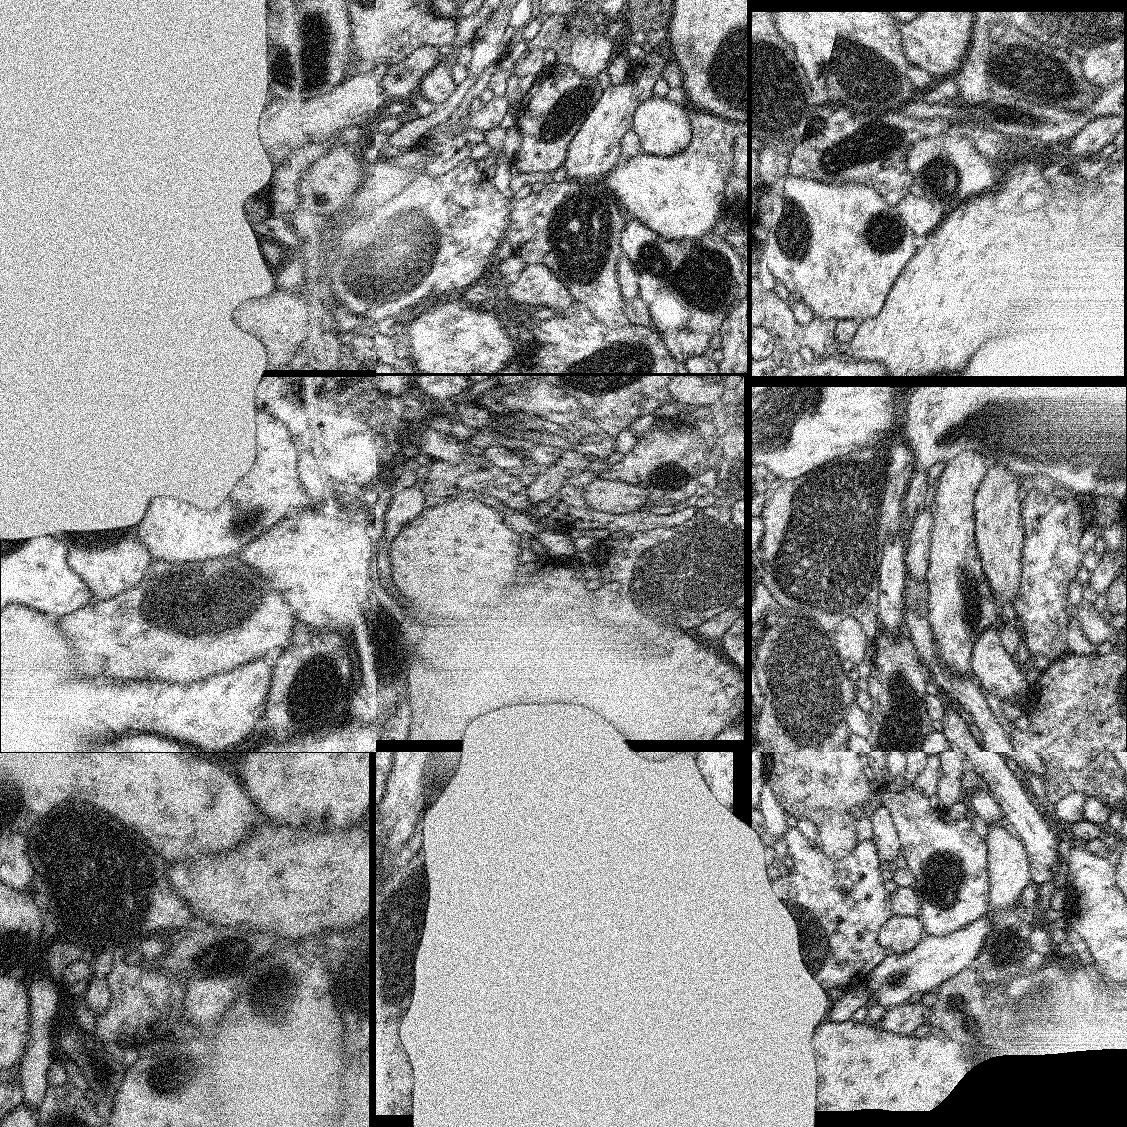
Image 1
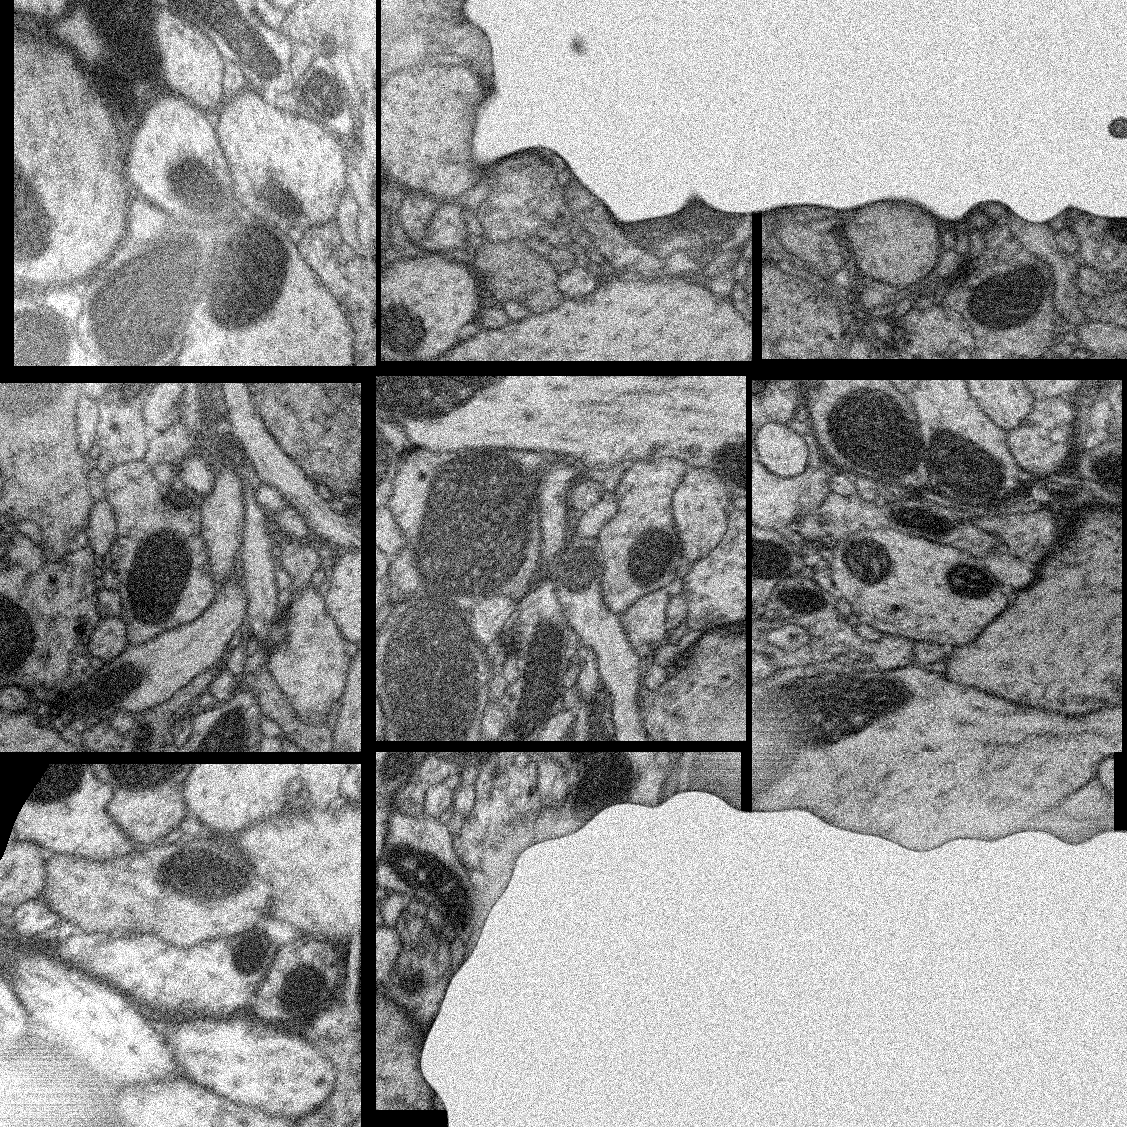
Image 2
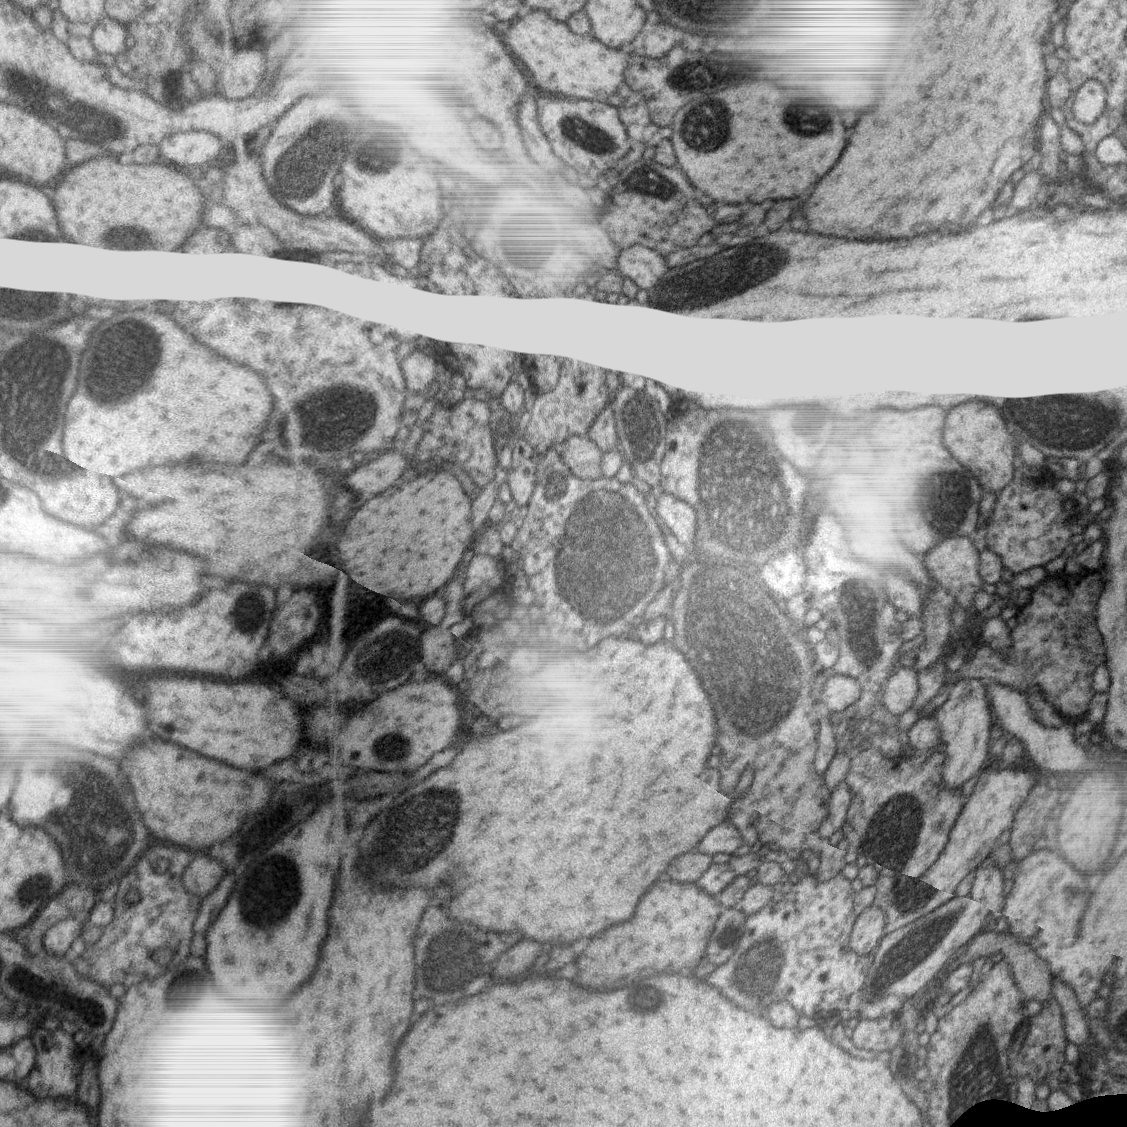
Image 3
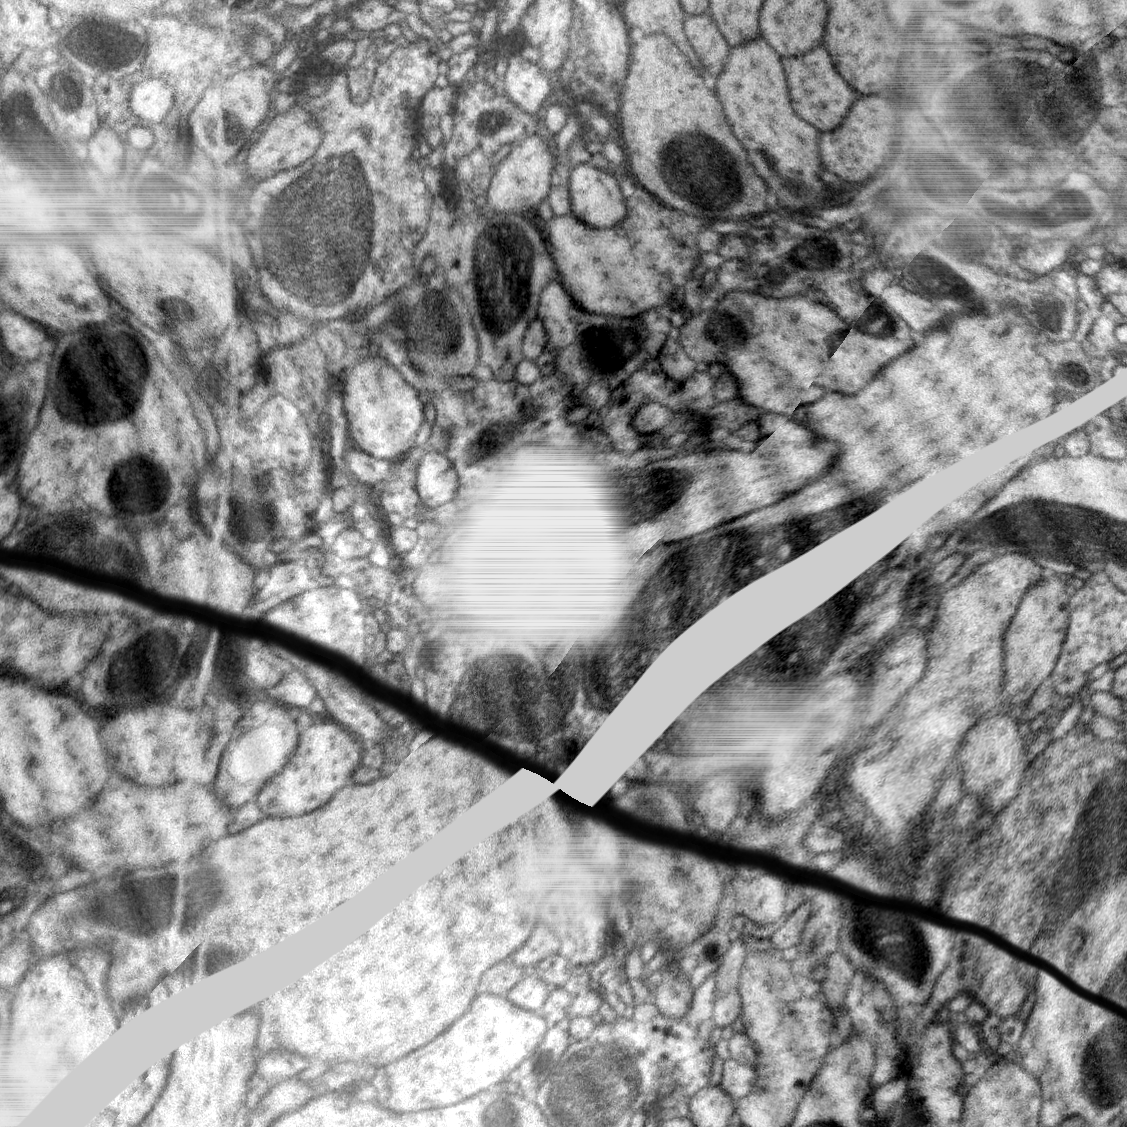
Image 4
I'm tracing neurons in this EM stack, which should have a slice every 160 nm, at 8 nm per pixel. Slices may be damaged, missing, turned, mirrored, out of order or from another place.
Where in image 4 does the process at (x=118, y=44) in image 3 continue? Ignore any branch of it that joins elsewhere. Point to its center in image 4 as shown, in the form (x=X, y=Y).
(x=105, y=152)

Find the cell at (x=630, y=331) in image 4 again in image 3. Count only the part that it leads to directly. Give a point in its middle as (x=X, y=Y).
(x=589, y=137)

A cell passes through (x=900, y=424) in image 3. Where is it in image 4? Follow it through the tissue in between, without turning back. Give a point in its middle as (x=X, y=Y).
(x=913, y=747)

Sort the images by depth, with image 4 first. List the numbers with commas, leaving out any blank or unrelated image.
4, 1, 2, 3

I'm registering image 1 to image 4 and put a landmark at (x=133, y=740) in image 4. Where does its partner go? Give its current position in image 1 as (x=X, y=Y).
(x=309, y=783)

